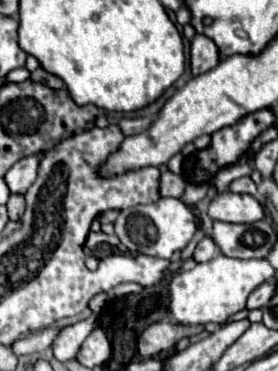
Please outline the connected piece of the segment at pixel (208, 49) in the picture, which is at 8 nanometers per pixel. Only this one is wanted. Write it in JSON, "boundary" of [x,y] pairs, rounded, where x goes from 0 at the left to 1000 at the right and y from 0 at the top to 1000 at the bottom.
{"boundary":[[[701,92],[687,108],[687,194],[730,199],[788,173],[788,129],[773,113],[730,92]]]}

